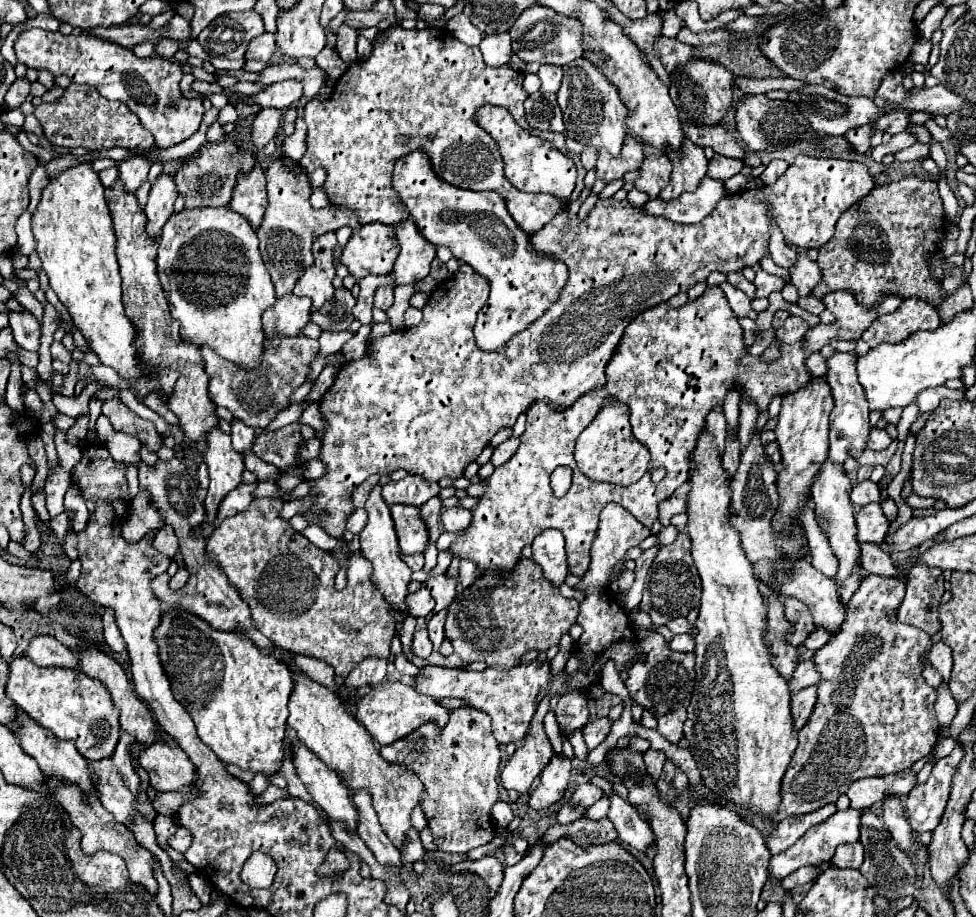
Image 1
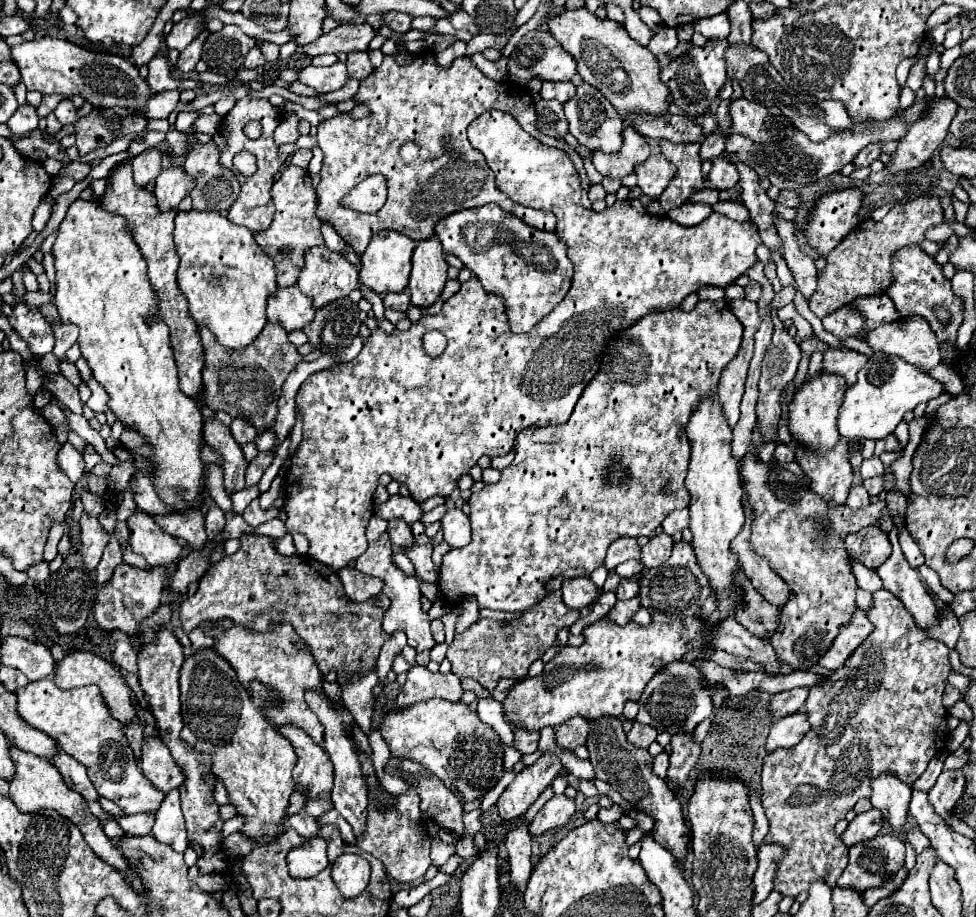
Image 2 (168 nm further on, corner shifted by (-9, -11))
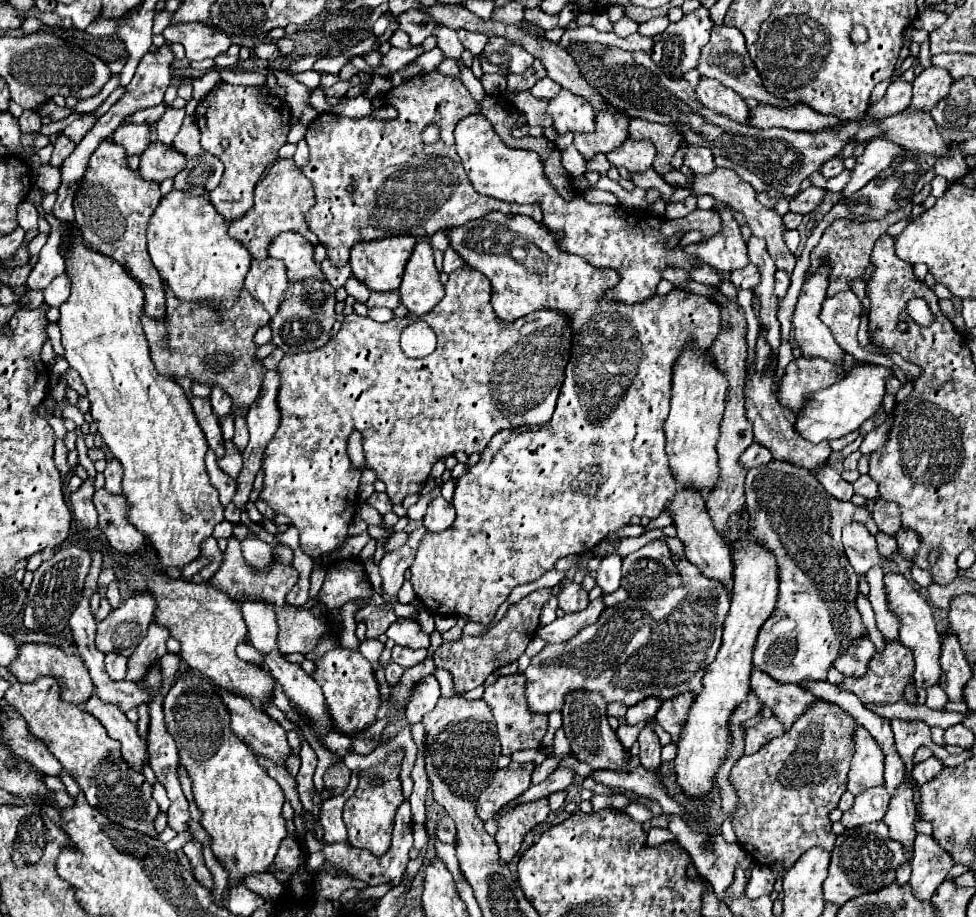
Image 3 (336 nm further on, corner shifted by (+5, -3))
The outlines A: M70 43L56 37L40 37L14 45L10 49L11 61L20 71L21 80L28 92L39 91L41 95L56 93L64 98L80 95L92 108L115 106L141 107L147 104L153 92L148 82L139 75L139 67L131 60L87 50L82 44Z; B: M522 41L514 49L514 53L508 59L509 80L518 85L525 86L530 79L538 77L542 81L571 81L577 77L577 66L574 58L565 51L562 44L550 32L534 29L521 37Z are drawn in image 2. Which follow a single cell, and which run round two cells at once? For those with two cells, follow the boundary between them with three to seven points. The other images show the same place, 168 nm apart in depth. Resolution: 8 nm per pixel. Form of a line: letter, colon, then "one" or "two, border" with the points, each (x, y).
A: one
B: one

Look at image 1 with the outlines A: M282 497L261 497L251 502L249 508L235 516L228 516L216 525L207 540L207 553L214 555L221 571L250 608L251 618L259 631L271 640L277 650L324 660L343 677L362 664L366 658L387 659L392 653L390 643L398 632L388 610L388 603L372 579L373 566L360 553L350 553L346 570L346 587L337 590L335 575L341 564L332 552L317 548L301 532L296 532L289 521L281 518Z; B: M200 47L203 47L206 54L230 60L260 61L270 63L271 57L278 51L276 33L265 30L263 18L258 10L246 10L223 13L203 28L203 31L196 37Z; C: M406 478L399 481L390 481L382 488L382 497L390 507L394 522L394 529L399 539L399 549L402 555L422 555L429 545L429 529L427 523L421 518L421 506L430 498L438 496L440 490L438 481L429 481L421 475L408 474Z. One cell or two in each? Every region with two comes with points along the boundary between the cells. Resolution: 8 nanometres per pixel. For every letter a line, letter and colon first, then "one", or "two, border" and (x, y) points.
A: one
B: two, border (266, 31), (257, 35), (247, 45), (244, 53), (245, 58)
C: two, border (390, 507), (394, 503), (412, 504), (420, 507)

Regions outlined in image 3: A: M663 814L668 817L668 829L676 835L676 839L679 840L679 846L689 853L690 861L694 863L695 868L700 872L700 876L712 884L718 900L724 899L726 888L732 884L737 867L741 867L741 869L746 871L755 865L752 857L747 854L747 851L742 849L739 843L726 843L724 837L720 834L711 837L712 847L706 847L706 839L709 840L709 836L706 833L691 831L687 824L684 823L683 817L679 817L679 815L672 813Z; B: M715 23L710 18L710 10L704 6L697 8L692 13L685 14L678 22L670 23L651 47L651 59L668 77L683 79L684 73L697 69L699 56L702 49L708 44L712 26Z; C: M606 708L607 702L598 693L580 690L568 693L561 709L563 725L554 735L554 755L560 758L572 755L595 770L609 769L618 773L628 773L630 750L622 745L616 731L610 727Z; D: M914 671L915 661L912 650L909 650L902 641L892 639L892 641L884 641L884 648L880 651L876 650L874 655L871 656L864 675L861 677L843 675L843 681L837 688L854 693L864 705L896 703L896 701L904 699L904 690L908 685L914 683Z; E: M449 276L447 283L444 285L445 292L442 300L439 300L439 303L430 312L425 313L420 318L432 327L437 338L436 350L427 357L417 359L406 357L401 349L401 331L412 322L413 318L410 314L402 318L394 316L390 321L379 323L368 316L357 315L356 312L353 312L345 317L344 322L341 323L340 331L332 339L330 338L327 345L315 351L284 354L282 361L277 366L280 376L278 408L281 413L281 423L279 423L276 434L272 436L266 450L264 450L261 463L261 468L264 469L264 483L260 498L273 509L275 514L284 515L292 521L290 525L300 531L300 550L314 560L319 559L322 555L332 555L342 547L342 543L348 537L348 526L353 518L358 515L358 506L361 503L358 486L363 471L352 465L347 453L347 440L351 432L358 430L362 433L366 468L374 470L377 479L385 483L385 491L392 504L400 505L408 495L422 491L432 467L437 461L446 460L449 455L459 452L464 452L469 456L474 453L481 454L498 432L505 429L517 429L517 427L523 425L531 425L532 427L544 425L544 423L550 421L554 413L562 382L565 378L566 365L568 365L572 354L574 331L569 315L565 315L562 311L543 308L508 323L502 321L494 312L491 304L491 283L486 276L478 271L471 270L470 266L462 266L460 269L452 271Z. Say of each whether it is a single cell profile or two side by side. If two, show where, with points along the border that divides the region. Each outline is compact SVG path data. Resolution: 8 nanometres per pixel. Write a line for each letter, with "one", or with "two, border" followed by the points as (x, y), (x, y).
A: one
B: one
C: two, border (561, 727), (570, 745), (571, 754)
D: one
E: one

